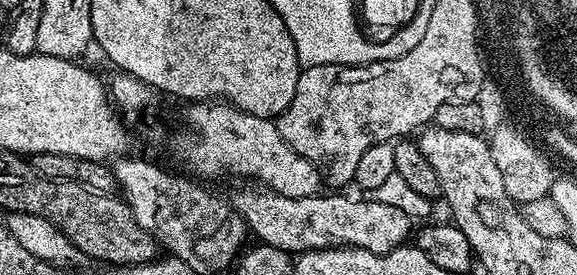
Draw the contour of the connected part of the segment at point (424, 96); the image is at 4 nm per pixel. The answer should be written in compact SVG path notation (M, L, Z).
M429 21L429 28L421 35L421 43L417 43L417 47L413 47L413 51L401 55L395 61L374 61L368 65L308 65L300 72L297 79L297 91L293 95L289 107L285 107L285 111L277 118L281 139L285 139L285 143L289 143L289 147L293 147L293 151L297 151L297 155L309 159L309 163L313 163L313 167L317 167L324 186L347 184L350 186L354 182L357 163L360 161L361 155L365 155L365 151L369 151L371 145L386 141L394 142L396 139L406 138L408 135L422 130L428 123L434 122L437 107L441 107L441 103L476 100L475 89L479 89L479 57L475 57L475 45L480 40L479 23L457 23L455 21L455 29L445 31L445 23Z

